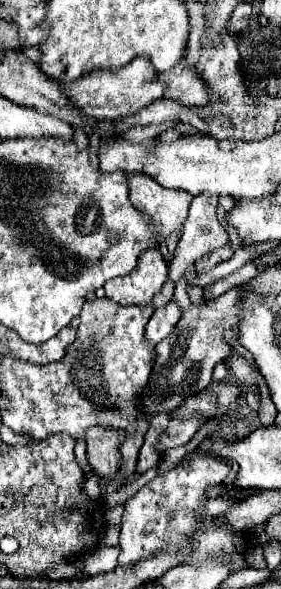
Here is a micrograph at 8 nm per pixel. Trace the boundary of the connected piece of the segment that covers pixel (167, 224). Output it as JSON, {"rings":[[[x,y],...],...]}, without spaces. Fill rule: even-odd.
{"rings":[[[130,174],[128,186],[130,202],[136,210],[152,220],[150,224],[158,232],[158,242],[166,242],[168,238],[178,234],[178,230],[182,230],[188,218],[190,202],[194,198],[192,194],[162,188],[158,182],[144,174]]]}

